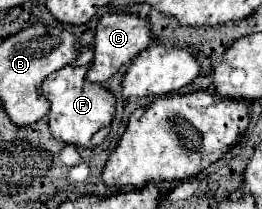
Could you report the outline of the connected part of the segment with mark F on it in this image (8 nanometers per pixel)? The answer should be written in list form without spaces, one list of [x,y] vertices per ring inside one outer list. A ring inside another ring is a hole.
[[[66,66],[52,72],[42,82],[42,94],[50,102],[48,128],[56,140],[82,148],[94,148],[104,142],[106,134],[110,132],[110,122],[114,118],[114,96],[104,86],[94,86],[92,82],[86,82],[86,66]]]

